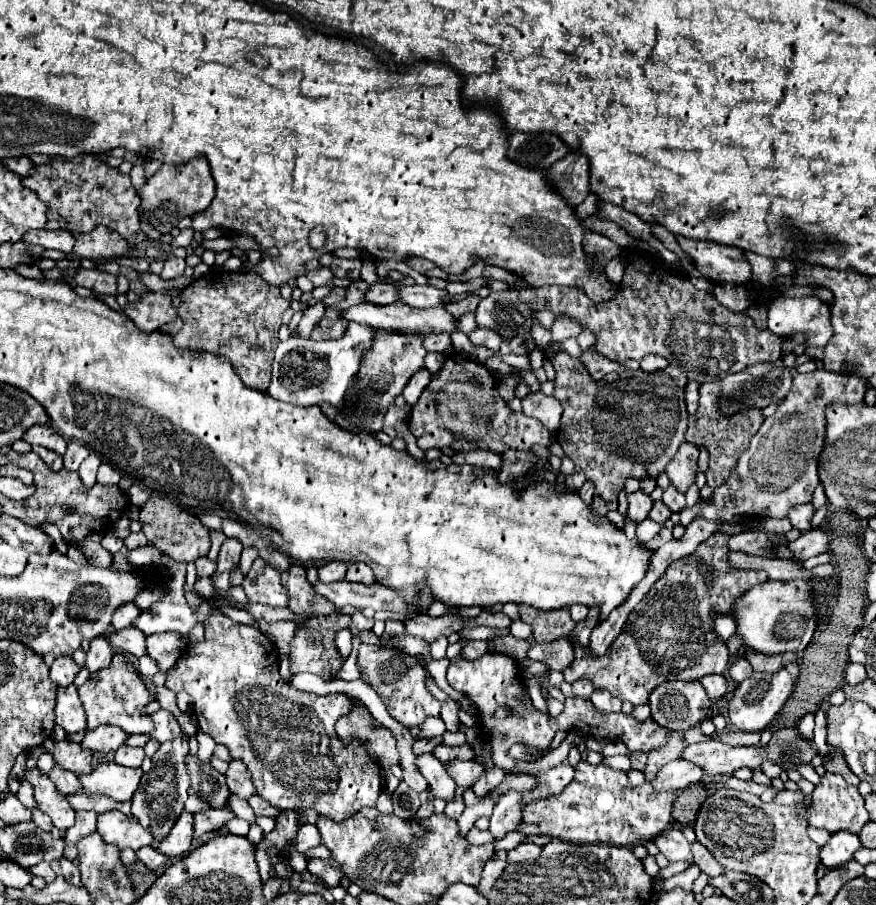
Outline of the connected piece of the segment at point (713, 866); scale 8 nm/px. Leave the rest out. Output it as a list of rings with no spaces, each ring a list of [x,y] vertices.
[[[693,842],[693,856],[695,856],[695,864],[701,868],[701,872],[705,872],[707,876],[719,876],[721,872],[725,872],[725,868],[711,856],[711,852],[707,852],[707,848],[703,848],[699,842]]]

